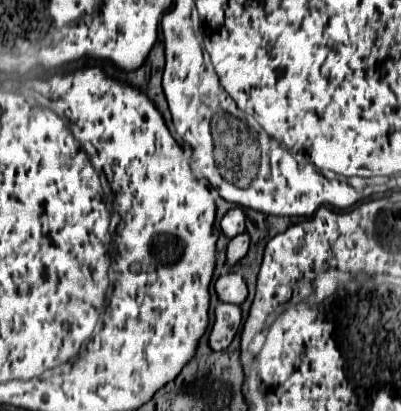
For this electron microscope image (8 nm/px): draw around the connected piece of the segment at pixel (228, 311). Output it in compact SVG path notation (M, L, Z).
M221 302L215 308L215 326L209 336L209 346L213 350L225 350L241 326L241 318L241 306Z

